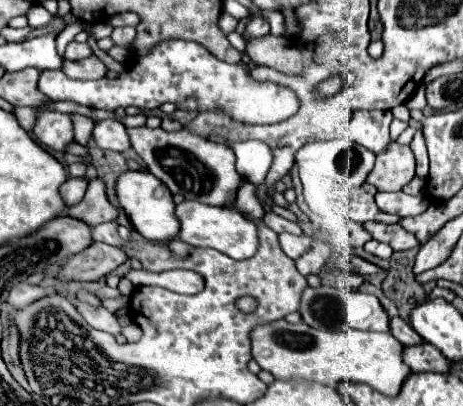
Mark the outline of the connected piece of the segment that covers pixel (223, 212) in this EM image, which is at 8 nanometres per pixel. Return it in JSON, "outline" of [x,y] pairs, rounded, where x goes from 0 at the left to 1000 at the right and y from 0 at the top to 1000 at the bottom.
{"outline":[[[397,493],[397,498],[380,502],[380,537],[389,542],[389,571],[380,581],[380,591],[389,591],[389,596],[402,596],[402,601],[428,606],[428,611],[432,606],[462,611],[510,640],[531,640],[553,626],[553,611],[557,611],[553,552],[510,517],[479,512],[479,507],[467,512],[467,507],[423,498],[423,493]]]}

